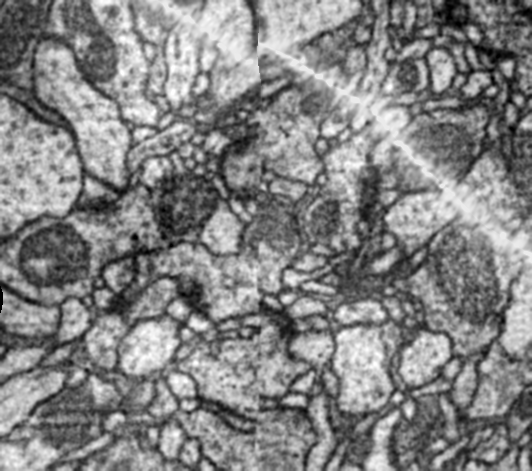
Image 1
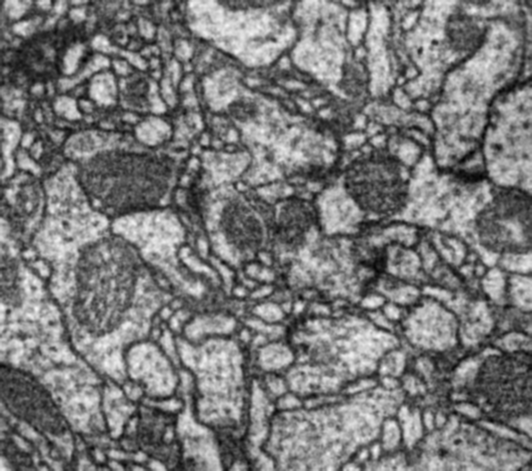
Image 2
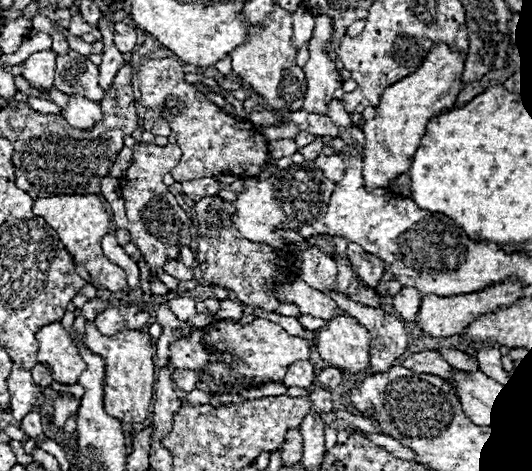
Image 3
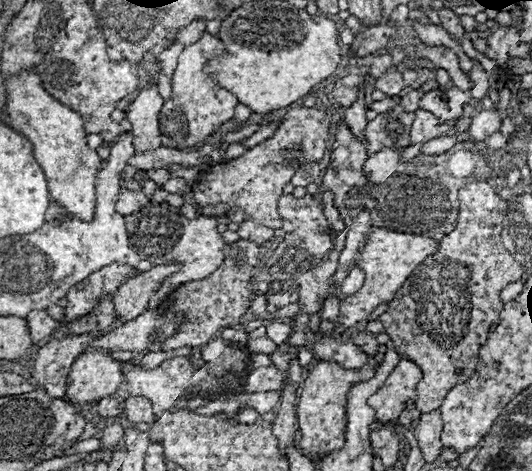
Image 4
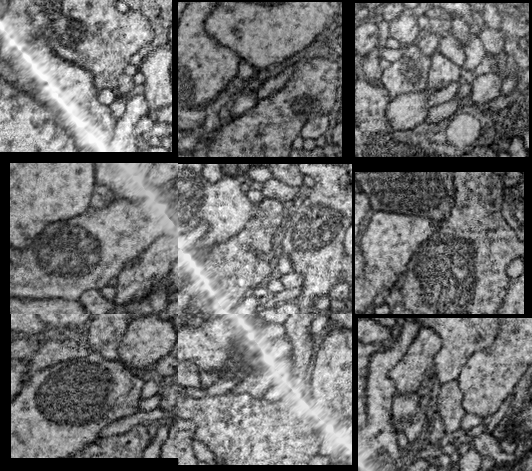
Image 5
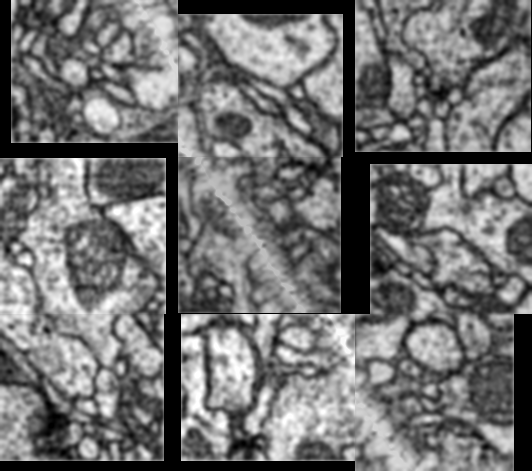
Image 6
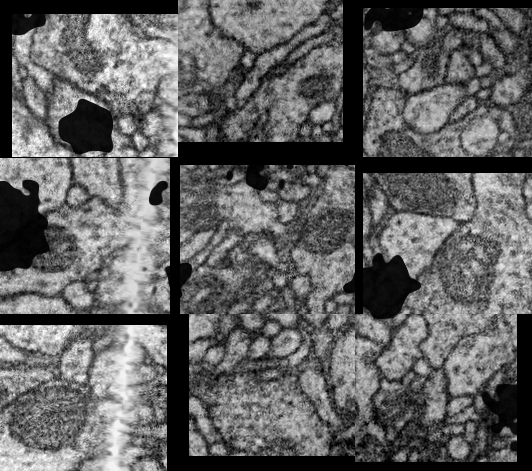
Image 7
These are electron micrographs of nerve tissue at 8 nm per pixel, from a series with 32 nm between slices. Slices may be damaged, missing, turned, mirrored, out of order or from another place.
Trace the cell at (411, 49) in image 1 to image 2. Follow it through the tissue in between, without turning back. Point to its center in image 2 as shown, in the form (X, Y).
(119, 67)

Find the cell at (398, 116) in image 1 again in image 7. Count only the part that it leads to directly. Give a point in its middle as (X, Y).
(426, 113)

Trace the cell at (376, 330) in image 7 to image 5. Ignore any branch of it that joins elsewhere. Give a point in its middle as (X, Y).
(363, 329)

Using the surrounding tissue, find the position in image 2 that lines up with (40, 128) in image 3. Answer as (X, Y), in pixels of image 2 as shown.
(109, 147)

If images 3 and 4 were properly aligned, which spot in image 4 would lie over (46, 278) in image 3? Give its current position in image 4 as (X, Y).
(417, 316)

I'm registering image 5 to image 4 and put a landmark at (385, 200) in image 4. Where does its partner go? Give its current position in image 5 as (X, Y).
(383, 183)

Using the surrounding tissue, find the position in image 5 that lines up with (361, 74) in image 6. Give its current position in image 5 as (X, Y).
(189, 76)

